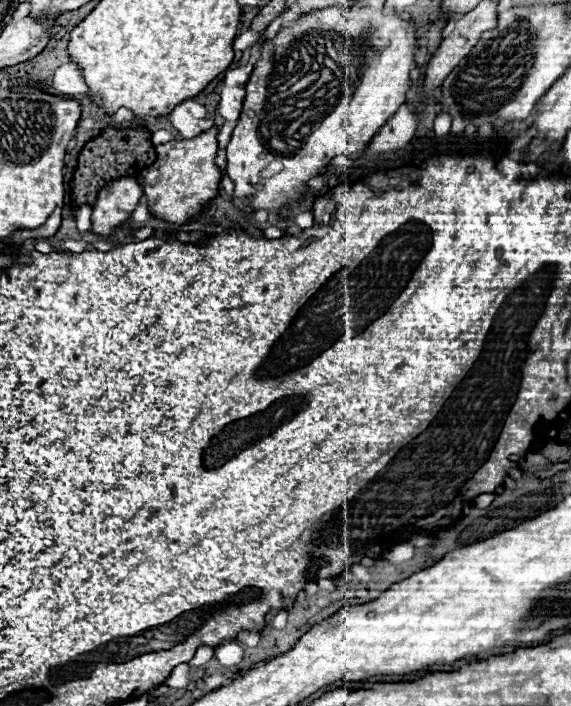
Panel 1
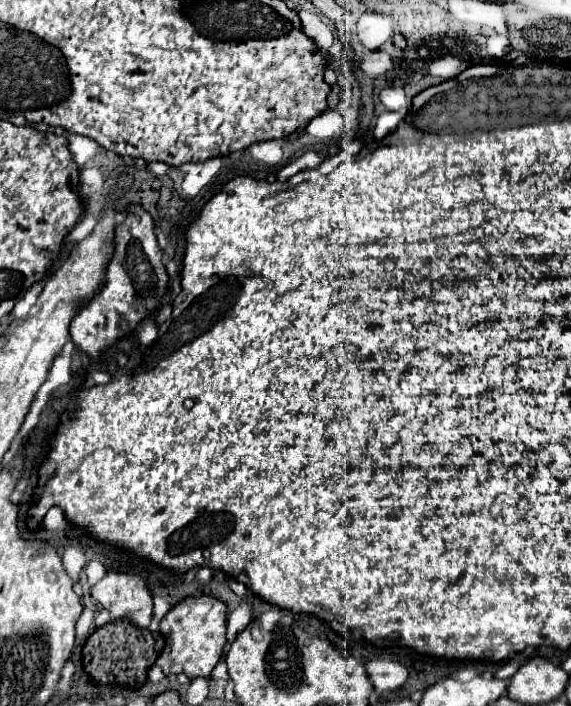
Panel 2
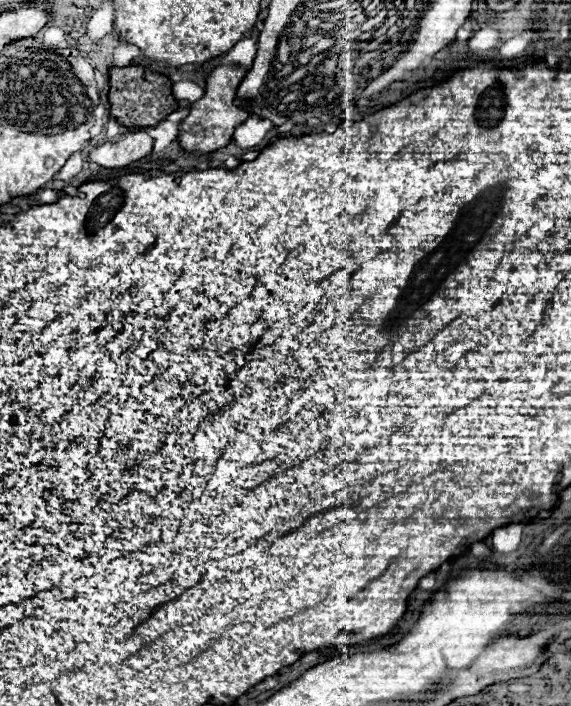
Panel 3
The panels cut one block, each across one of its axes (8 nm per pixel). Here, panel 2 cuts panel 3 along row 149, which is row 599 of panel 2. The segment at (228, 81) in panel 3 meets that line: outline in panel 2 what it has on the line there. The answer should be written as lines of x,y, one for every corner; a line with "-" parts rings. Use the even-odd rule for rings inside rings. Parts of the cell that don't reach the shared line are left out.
206,594
184,598
160,622
160,632
166,636
166,646
160,652
156,664
162,668
166,676
180,674
182,668
188,678
210,676
226,644
226,628
228,628
226,602

